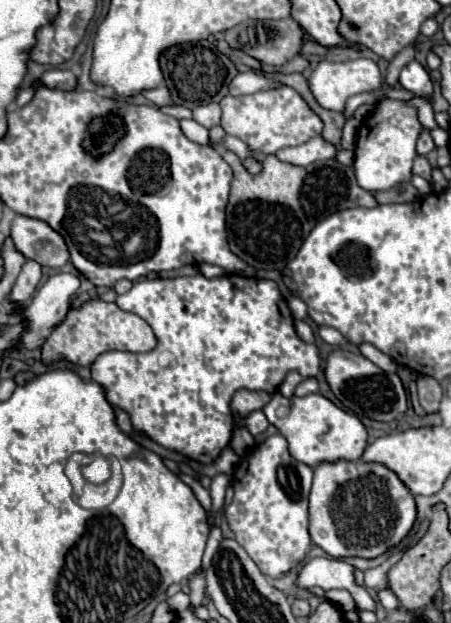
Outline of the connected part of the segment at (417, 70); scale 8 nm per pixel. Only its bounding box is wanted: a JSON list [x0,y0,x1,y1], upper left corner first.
[400,60,433,96]

